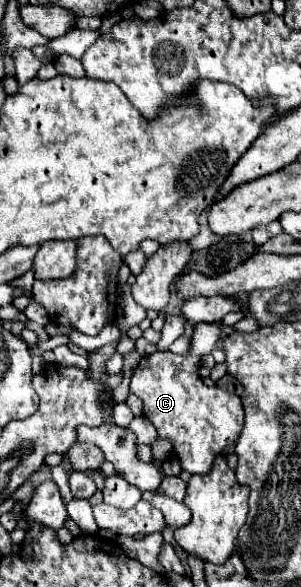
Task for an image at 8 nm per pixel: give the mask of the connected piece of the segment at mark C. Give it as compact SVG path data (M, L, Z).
M197 324L197 328L193 330L191 352L187 356L177 356L173 352L155 352L151 356L141 358L141 362L135 368L133 378L131 378L131 392L143 402L143 416L151 420L159 438L167 438L173 444L173 456L179 460L181 470L187 470L191 474L209 472L215 456L219 452L223 452L225 446L229 446L237 440L237 434L241 432L241 426L243 426L241 398L223 388L207 388L197 374L199 358L203 354L209 354L215 348L219 336L221 336L221 332L219 332L217 324Z

